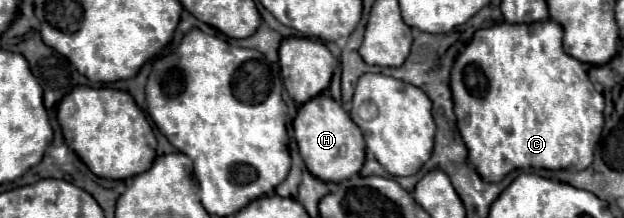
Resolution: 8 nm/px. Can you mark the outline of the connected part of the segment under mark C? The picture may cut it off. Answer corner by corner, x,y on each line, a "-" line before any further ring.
547,19
547,21
537,21
537,23
529,23
529,25
513,25
513,23
497,23
493,27
487,29
479,29
475,31
471,43
465,45
465,49
457,55
453,69
451,69
451,79
449,79
449,87
453,93
453,105
455,105
455,117
457,117
457,127
459,133
463,137
463,143
469,151
469,161
473,163
473,167
477,169
477,173
481,175
483,181
495,183
501,181
505,175
509,175
515,169
525,169
525,167
537,167
537,169
587,169
593,163
593,151
597,145
597,139
601,135
601,127
603,127
603,107
605,107
603,95
595,91
595,87
591,85
581,61
573,59
571,55
567,55
561,47
561,25

